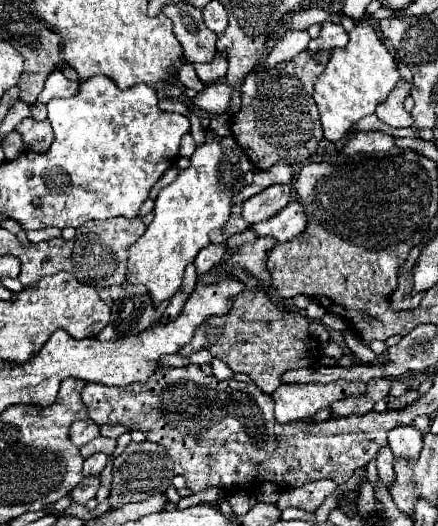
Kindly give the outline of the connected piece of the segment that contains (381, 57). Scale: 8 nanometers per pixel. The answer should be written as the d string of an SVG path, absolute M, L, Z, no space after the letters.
M368 22L356 24L346 48L332 50L330 62L314 86L314 102L320 112L324 138L338 142L358 120L374 114L376 106L390 96L398 82L402 82L398 66L390 50L380 42L378 32Z

